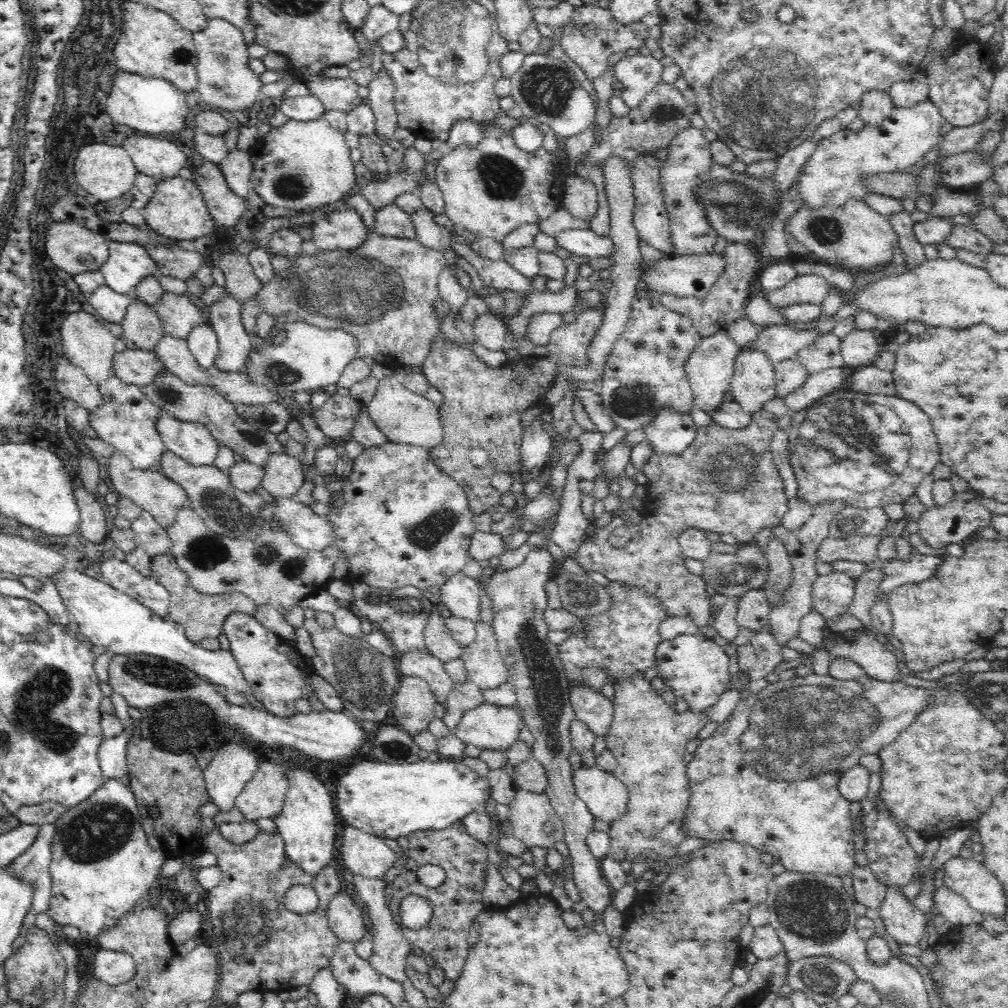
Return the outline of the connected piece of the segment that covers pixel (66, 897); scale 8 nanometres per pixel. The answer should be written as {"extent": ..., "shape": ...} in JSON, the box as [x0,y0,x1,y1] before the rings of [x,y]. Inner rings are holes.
{"extent":[47,779,170,940],"shape":[[[116,779],[105,780],[88,800],[68,808],[56,820],[50,864],[52,896],[47,914],[57,925],[74,926],[79,929],[81,938],[96,940],[100,932],[114,928],[140,900],[148,898],[152,884],[160,877],[161,865],[170,854],[164,850],[152,850],[141,820],[131,788]]]}

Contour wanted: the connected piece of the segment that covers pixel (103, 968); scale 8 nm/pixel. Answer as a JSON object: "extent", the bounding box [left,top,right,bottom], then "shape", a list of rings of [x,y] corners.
{"extent":[93,948,136,985],"shape":[[[101,948],[94,958],[93,978],[104,984],[120,985],[136,976],[134,958],[128,952],[116,952]]]}

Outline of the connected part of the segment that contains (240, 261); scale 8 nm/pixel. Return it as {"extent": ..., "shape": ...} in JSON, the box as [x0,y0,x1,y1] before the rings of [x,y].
{"extent":[219,251,262,302],"shape":[[[225,251],[220,256],[219,267],[225,276],[225,292],[240,302],[252,300],[260,290],[262,283],[254,274],[247,255]]]}

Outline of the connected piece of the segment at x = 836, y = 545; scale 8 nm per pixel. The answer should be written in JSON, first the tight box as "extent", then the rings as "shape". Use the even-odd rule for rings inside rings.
{"extent":[816,530,889,566],"shape":[[[884,530],[880,535],[858,535],[846,539],[826,538],[816,552],[817,562],[830,563],[834,560],[862,561],[869,566],[878,556],[878,545],[889,533]]]}

